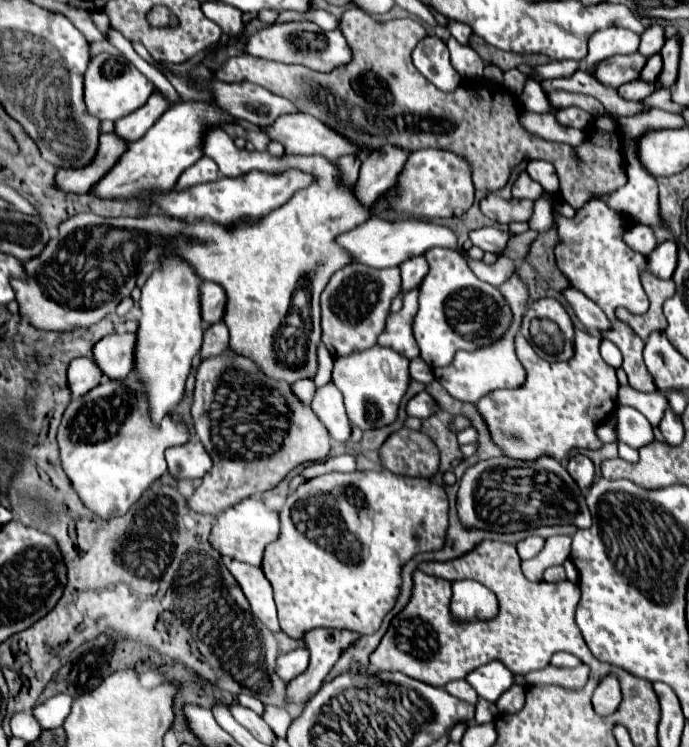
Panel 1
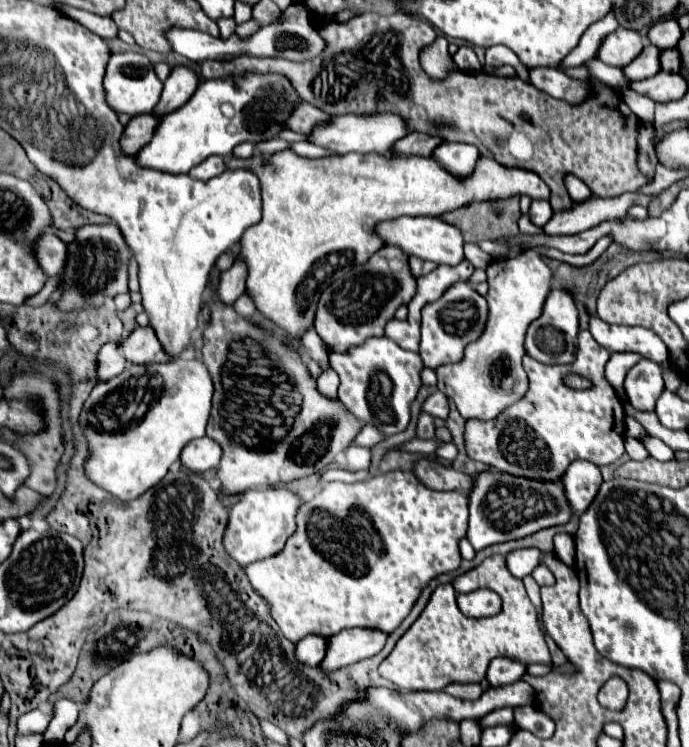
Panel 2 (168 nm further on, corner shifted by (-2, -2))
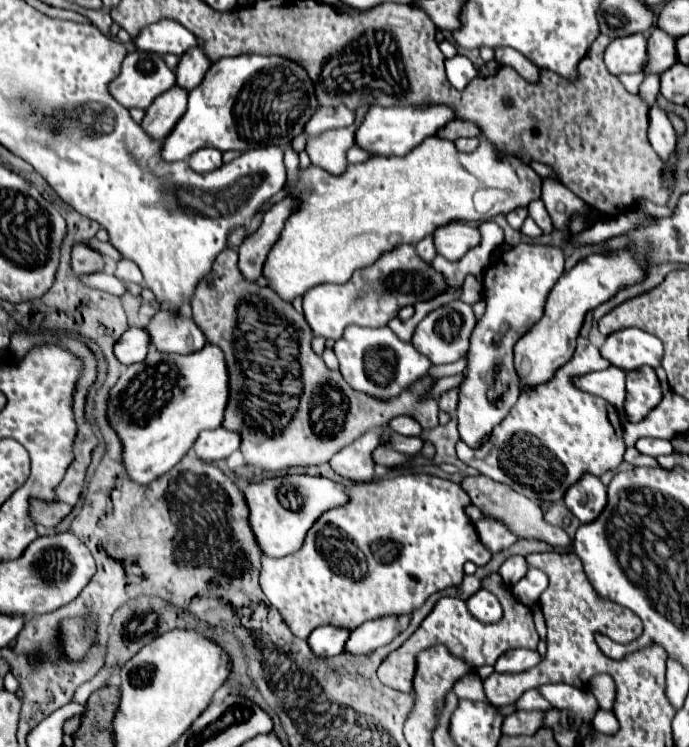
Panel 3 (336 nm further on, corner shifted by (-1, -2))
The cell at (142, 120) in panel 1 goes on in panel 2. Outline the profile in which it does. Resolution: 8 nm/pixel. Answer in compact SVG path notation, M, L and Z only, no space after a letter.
M176 66L168 80L164 82L164 92L160 96L160 102L156 104L154 112L158 116L170 114L172 110L178 110L180 106L184 106L184 102L190 100L190 96L194 94L194 90L200 84L200 76L188 68L188 66Z

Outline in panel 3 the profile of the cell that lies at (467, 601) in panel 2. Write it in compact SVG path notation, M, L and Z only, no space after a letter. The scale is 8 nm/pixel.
M483 588L477 590L471 598L467 598L465 604L467 604L469 612L483 624L501 620L501 604L499 604L499 600L491 592L487 592Z

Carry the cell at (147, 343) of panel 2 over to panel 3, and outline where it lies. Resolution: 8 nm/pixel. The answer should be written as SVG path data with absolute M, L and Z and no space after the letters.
M159 310L145 330L151 338L151 346L159 352L189 354L205 346L203 334L193 320L167 310Z

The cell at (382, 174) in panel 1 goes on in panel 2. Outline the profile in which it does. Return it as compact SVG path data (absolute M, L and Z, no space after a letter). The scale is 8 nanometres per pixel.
M408 134L396 142L396 154L424 154L430 156L434 148L440 146L440 138L428 138L426 134Z

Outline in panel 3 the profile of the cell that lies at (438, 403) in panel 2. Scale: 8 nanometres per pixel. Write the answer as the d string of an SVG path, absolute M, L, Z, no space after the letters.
M453 388L453 390L449 390L449 392L445 392L445 394L439 396L439 410L447 412L449 416L455 416L457 402L459 402L459 398L457 398L457 390Z

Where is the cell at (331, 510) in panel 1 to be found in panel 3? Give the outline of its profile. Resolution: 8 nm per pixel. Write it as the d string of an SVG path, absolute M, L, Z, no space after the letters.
M401 474L401 476L395 476L395 478L381 478L381 480L371 480L371 482L349 484L345 488L345 494L347 494L349 500L343 506L337 506L337 508L331 508L331 510L323 512L319 516L319 520L307 532L305 542L297 552L293 552L289 556L283 556L283 558L261 558L261 574L259 574L261 590L267 596L267 600L279 610L283 622L289 626L289 630L297 638L305 640L311 634L311 630L315 630L317 626L339 626L339 628L345 628L345 630L355 630L363 622L377 620L377 618L383 618L383 616L413 614L413 610L417 610L433 592L445 590L449 586L459 586L461 580L463 580L463 564L467 560L475 562L477 566L483 566L491 558L489 550L483 548L483 544L479 542L471 518L465 514L465 508L471 506L471 498L461 490L459 484L455 484L451 480L443 480L443 478L429 476L429 474Z

